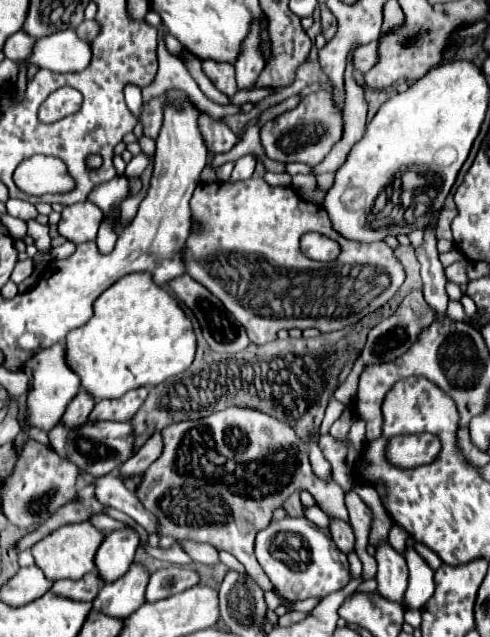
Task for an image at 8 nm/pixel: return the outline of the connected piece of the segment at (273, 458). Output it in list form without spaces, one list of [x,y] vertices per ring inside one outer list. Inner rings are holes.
[[[227,408],[201,420],[171,424],[161,436],[165,450],[135,490],[145,510],[161,522],[161,536],[171,536],[177,542],[205,542],[233,554],[263,590],[271,590],[273,584],[255,560],[255,536],[269,526],[273,510],[293,490],[309,490],[325,514],[349,520],[343,502],[345,492],[337,482],[323,482],[313,474],[307,442],[285,422],[249,408]]]

